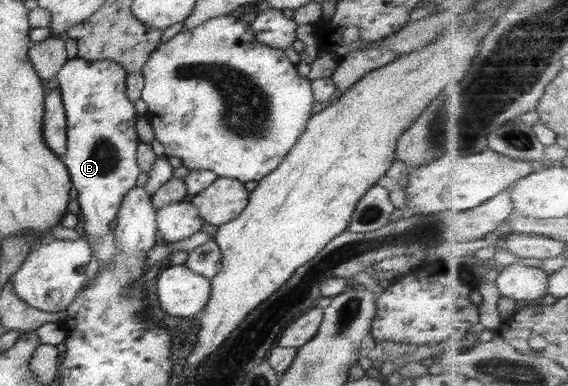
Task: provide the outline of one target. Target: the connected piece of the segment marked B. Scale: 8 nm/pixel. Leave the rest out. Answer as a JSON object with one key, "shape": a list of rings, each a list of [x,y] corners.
{"shape":[[[75,57],[67,59],[55,77],[65,111],[66,143],[61,162],[66,166],[71,186],[76,189],[91,255],[99,267],[105,267],[117,253],[110,223],[116,219],[123,195],[140,175],[135,160],[140,140],[134,132],[138,116],[125,94],[127,73],[113,61],[86,61]]]}

